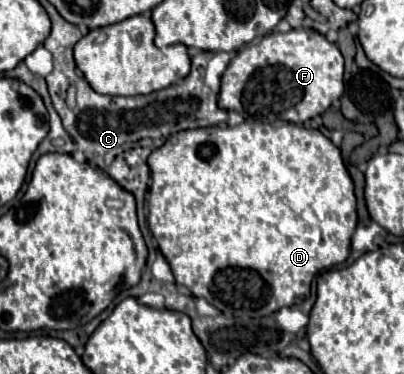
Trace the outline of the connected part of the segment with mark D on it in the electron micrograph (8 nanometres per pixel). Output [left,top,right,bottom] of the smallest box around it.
[147,122,357,316]

